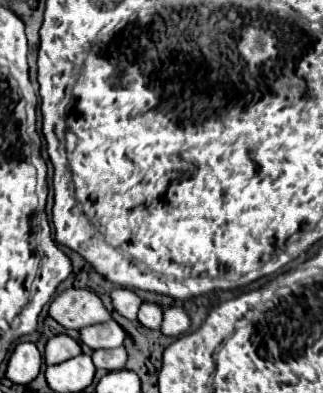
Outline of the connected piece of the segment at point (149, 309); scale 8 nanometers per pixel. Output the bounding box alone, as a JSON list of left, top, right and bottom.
[139,304,163,330]

